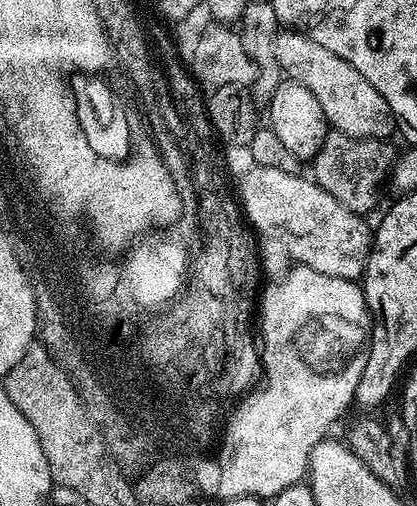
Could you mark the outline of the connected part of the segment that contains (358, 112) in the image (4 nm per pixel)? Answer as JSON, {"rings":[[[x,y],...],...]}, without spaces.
{"rings":[[[298,30],[279,31],[276,35],[276,58],[278,65],[282,67],[283,73],[289,79],[295,80],[297,84],[308,86],[308,90],[316,94],[316,102],[320,102],[320,110],[324,110],[327,125],[331,129],[343,132],[346,136],[354,136],[357,140],[371,138],[386,140],[393,134],[396,117],[391,112],[388,102],[384,102],[380,90],[376,90],[376,86],[372,86],[372,82],[368,82],[368,78],[364,78],[364,74],[360,74],[360,70],[353,68],[349,61],[340,58],[332,50],[320,46],[320,42],[316,42]]]}

